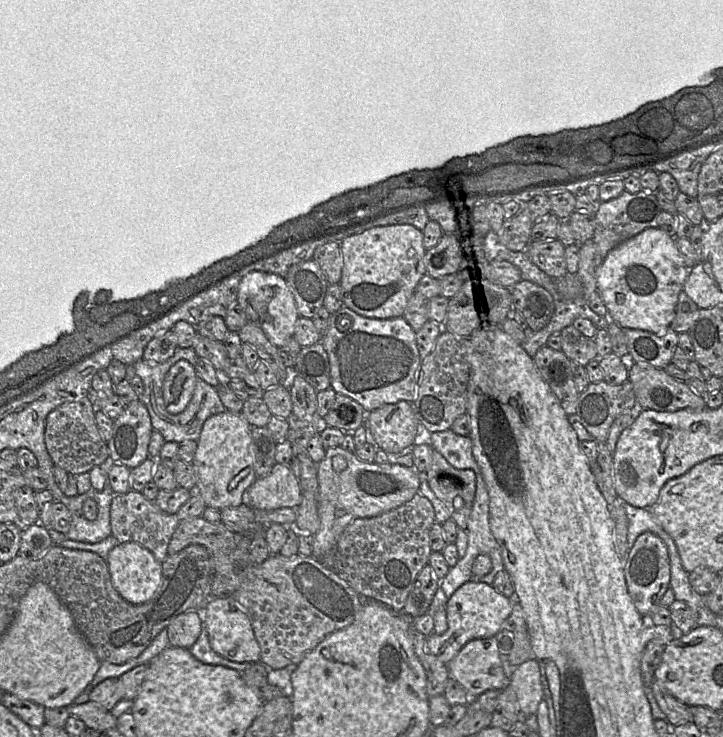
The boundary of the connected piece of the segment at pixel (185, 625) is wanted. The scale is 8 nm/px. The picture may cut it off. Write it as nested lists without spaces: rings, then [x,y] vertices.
[[[197,612],[178,615],[167,627],[170,646],[190,649],[200,636],[202,620]]]

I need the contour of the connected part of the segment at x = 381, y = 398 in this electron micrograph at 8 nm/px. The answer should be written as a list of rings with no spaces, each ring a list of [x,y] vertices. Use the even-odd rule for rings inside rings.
[[[341,306],[336,312],[330,313],[328,326],[320,343],[328,355],[331,387],[336,393],[354,399],[366,413],[383,405],[395,404],[399,401],[412,403],[415,400],[421,361],[415,345],[415,331],[404,318],[364,318]]]

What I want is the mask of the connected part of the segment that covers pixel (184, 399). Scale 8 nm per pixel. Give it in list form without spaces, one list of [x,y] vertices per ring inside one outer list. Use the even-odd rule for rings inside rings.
[[[179,360],[166,374],[163,384],[163,400],[166,410],[173,415],[187,407],[196,386],[195,368],[186,360]]]

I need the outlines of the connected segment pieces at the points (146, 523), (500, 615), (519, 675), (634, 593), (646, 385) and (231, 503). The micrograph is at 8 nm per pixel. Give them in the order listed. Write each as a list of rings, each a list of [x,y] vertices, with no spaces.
[[[130,489],[126,493],[114,493],[110,508],[111,535],[119,543],[139,543],[151,551],[160,563],[169,555],[168,545],[179,522],[175,514],[166,513],[154,501],[144,497],[141,492]]]
[[[473,580],[464,583],[447,601],[446,632],[441,635],[433,632],[425,636],[425,651],[448,665],[469,641],[495,637],[501,630],[502,623],[511,614],[513,603],[514,599],[502,595],[492,585]]]
[[[530,659],[514,670],[509,685],[515,692],[519,710],[524,717],[536,715],[544,698],[541,673],[538,662]]]
[[[652,532],[639,535],[630,550],[624,572],[628,592],[637,611],[642,616],[651,615],[670,587],[671,566],[664,541]]]
[[[634,361],[628,380],[633,385],[637,403],[644,409],[674,412],[707,407],[706,397],[696,393],[685,381],[679,381],[649,363]]]
[[[227,410],[213,415],[205,421],[197,440],[197,449],[192,464],[197,478],[196,492],[202,496],[207,507],[222,510],[241,505],[244,491],[256,480],[251,430],[252,426],[250,426],[242,414],[232,413]]]

